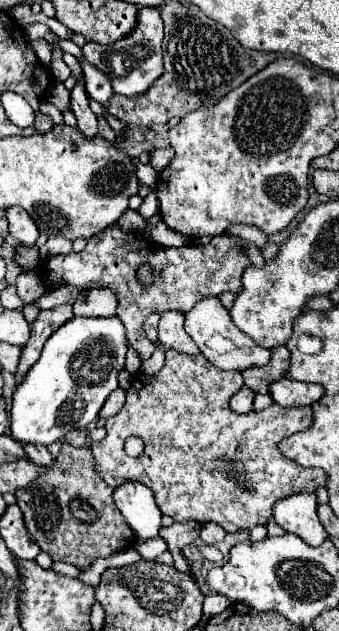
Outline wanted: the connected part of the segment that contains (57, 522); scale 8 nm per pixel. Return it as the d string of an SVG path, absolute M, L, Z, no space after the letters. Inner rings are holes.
M63 442L59 456L45 474L35 478L25 490L17 490L17 504L25 516L25 526L35 542L53 560L87 570L99 556L111 556L135 542L133 530L113 502L113 488L95 472L89 448L73 448Z

